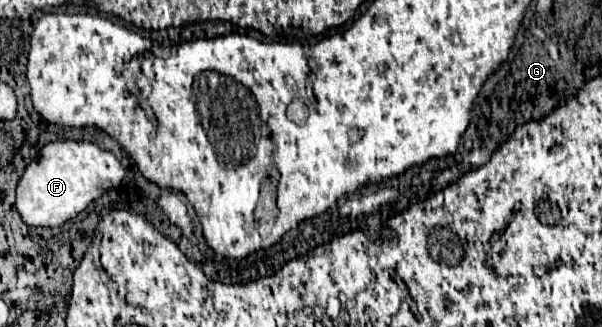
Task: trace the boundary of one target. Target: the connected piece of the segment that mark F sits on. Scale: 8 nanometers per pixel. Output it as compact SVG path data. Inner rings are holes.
M52 141L46 143L36 161L24 169L16 185L16 209L30 227L58 227L76 217L94 199L116 187L124 177L120 161L88 141Z

